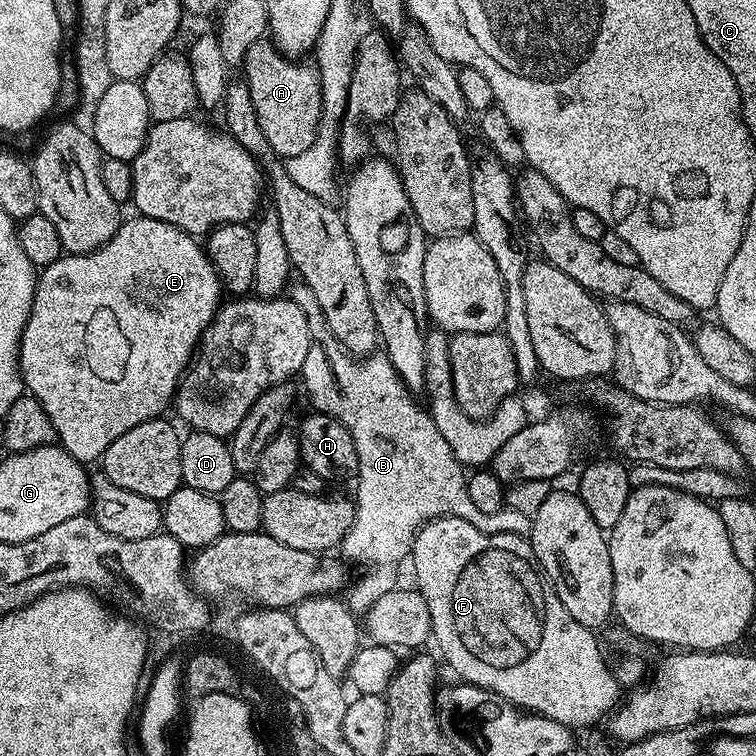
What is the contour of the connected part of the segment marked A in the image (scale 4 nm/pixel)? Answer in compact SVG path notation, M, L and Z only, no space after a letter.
M268 40L263 46L247 51L242 76L253 99L254 114L263 134L280 159L287 160L302 154L317 134L321 116L321 80L315 65L294 61L275 48Z

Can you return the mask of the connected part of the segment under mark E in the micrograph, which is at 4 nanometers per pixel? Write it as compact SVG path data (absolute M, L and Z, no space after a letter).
M133 215L133 220L125 219L120 229L98 250L86 254L61 254L50 266L46 266L36 278L36 289L30 306L30 318L22 330L20 339L20 377L24 379L27 395L32 396L46 410L50 422L56 431L56 439L61 448L65 448L74 459L81 462L99 461L105 450L114 442L114 438L122 438L126 430L134 430L147 420L163 417L169 411L176 395L176 386L184 375L189 364L198 352L203 334L216 316L216 309L221 307L222 285L216 268L208 260L207 251L197 237L183 232L170 222L158 222L158 218Z

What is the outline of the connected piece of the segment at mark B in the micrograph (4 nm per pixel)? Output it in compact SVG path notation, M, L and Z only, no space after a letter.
M327 342L328 344L317 343L306 354L306 362L300 367L299 375L304 376L304 388L308 391L308 396L312 399L312 408L317 413L327 413L333 416L338 422L342 424L350 432L350 438L354 440L354 447L358 454L358 468L354 477L354 484L356 484L356 496L354 495L354 503L356 505L356 517L352 523L352 529L344 536L344 543L342 545L343 559L347 561L349 565L361 564L368 573L365 576L360 576L354 583L347 589L348 596L346 595L346 603L353 612L357 614L365 614L370 610L378 598L382 597L382 594L386 594L397 587L398 581L396 581L396 564L400 564L409 559L410 549L412 547L412 540L416 536L416 533L424 527L425 524L429 524L431 520L437 520L443 516L453 516L454 518L462 518L466 522L470 522L479 532L489 532L490 534L514 534L515 536L523 536L525 538L531 537L532 534L532 518L526 514L522 514L518 510L508 508L506 514L497 514L494 516L487 516L482 514L482 510L477 510L474 506L474 502L470 502L470 494L468 493L468 482L466 479L466 472L462 465L458 462L458 458L454 458L454 450L450 450L449 444L446 443L446 438L442 438L442 433L438 431L438 426L434 426L434 418L432 413L428 411L427 407L423 403L420 404L414 393L404 385L402 378L398 374L398 370L394 370L394 366L389 362L387 355L373 354L363 358L357 358L355 356L348 355L339 344L335 342Z

